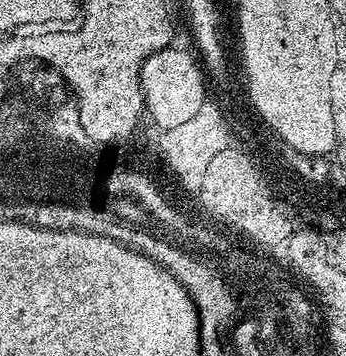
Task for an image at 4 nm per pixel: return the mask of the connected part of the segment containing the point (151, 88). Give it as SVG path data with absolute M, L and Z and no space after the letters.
M168 47L149 55L143 61L139 78L146 116L151 116L160 125L160 130L180 126L187 121L187 117L195 114L195 109L199 109L199 101L203 98L201 67L198 57L190 48Z

